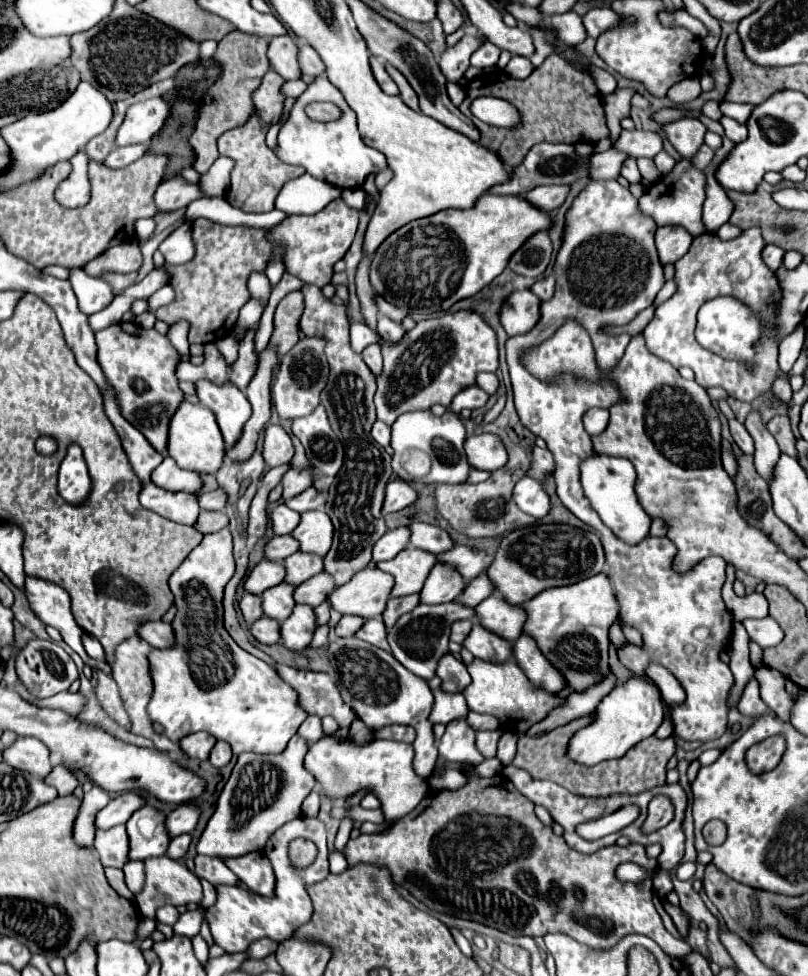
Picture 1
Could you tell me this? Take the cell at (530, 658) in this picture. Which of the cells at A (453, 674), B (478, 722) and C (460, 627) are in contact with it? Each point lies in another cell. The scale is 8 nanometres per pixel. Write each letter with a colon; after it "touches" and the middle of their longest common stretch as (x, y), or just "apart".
A: apart
B: apart
C: apart

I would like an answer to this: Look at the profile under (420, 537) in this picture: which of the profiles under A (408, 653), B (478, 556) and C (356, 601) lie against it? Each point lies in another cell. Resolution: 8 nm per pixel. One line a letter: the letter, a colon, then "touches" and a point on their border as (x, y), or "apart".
A: apart
B: touches (447, 550)
C: apart

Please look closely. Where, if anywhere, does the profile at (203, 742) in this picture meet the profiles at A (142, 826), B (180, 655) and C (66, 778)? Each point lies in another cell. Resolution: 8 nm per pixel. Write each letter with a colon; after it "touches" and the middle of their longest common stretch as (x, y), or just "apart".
A: apart
B: touches (198, 731)
C: apart

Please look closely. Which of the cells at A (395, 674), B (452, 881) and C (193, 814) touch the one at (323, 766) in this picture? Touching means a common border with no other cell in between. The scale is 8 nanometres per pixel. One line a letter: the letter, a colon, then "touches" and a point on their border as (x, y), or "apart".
A: touches (413, 764)
B: touches (412, 809)
C: apart

